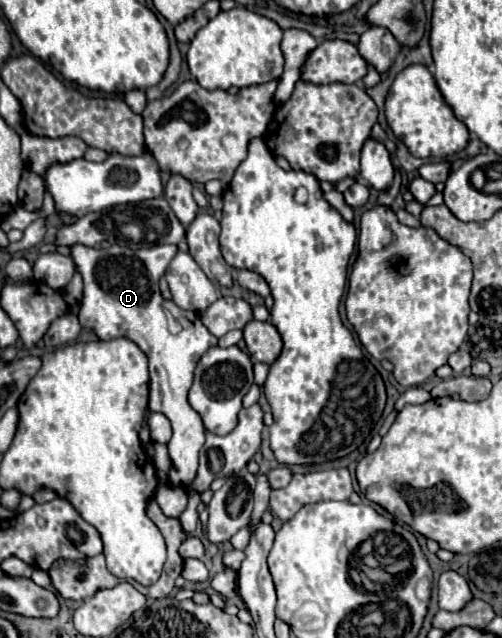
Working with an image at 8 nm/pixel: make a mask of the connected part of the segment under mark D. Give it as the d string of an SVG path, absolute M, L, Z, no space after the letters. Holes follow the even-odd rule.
M111 245L109 249L71 247L71 257L83 275L79 323L93 329L101 341L127 337L149 357L149 409L161 411L173 425L173 437L169 441L169 457L173 461L169 483L185 487L189 495L189 505L181 513L179 521L185 527L185 533L191 533L199 521L199 493L195 493L189 483L197 473L197 453L205 443L205 427L197 411L189 405L187 393L193 383L195 365L209 347L217 345L217 337L207 331L199 319L199 313L179 309L175 303L165 301L159 291L159 279L165 275L167 265L177 251L177 245L155 245L149 249L129 249L121 245ZM165 309L171 311L171 315L175 315L175 319L181 323L181 331L177 335L169 333L167 329Z

